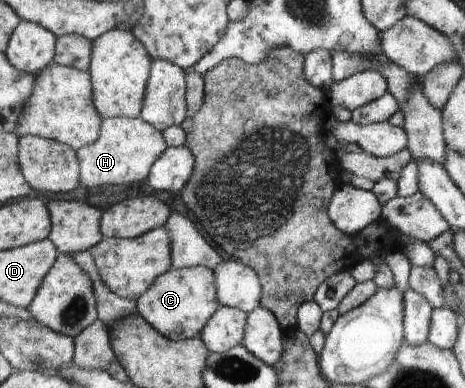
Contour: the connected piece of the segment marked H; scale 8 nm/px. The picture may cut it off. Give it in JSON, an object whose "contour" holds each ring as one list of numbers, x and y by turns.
{"contour":[[104,118,100,137,92,145,79,149,80,182,93,188,103,184,133,184,149,178,155,161,168,149,164,134,143,119]]}

